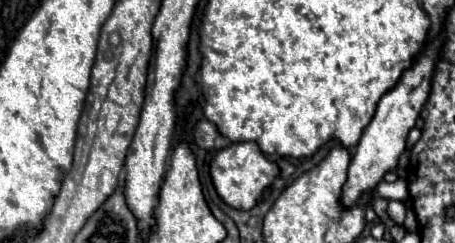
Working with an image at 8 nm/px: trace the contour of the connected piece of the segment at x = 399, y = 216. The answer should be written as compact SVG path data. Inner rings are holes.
M389 200L387 214L389 214L397 224L403 224L403 220L405 220L405 204L399 202L399 200Z

